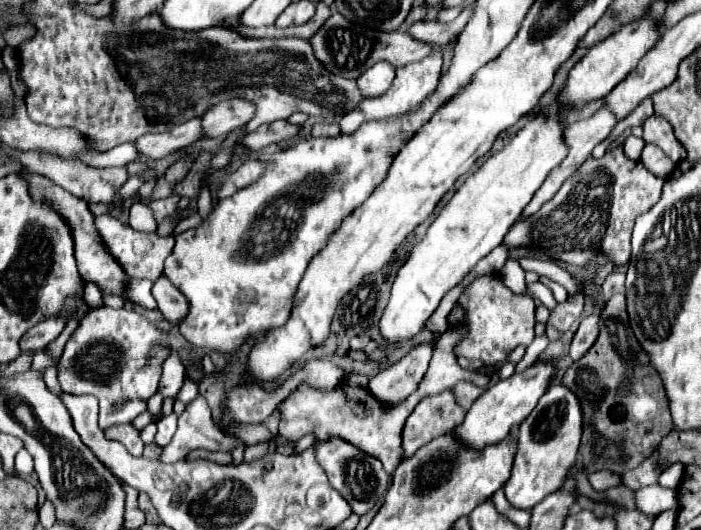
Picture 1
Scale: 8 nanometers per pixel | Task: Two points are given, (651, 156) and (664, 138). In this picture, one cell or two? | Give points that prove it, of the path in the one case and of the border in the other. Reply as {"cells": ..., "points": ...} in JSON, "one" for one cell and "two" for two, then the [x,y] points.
{"cells":"two","points":[[645,144],[657,145],[673,161],[673,164],[675,164]]}

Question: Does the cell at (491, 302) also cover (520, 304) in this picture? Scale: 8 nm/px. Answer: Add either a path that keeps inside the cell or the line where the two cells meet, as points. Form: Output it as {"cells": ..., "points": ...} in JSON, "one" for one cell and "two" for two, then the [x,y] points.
{"cells":"one","points":[[504,308]]}

